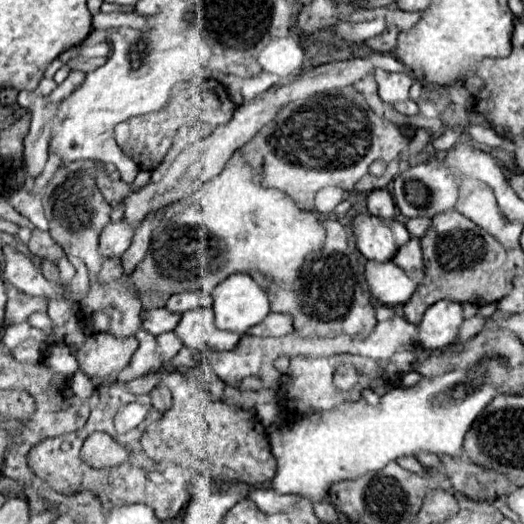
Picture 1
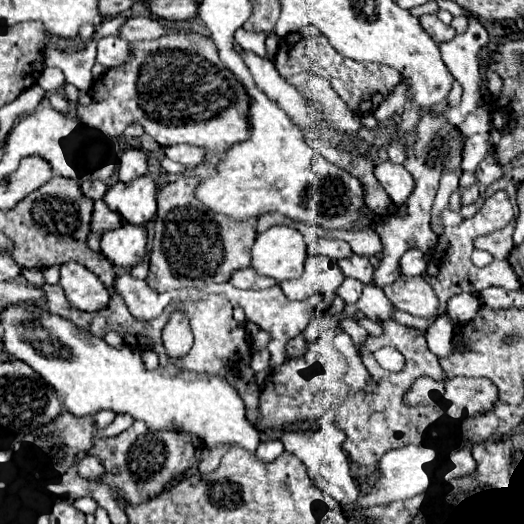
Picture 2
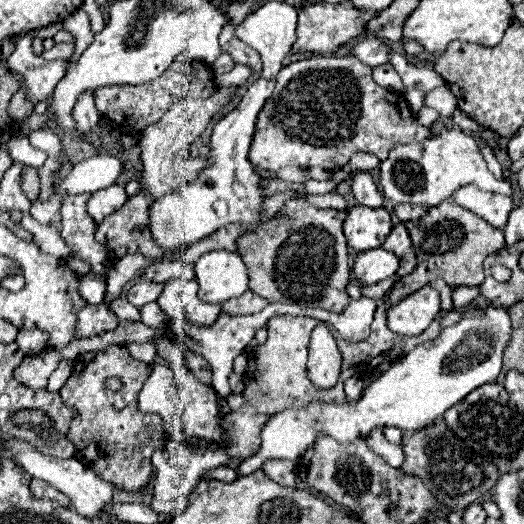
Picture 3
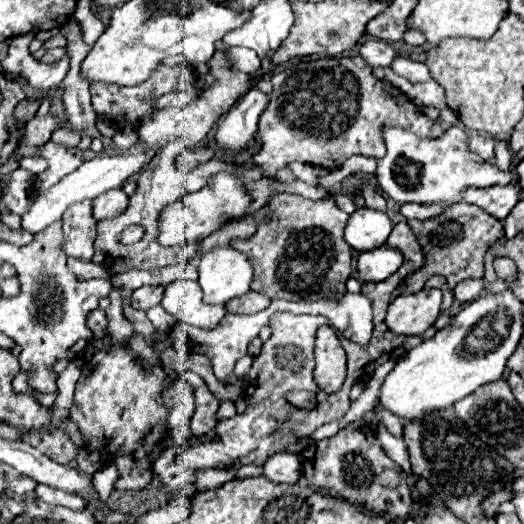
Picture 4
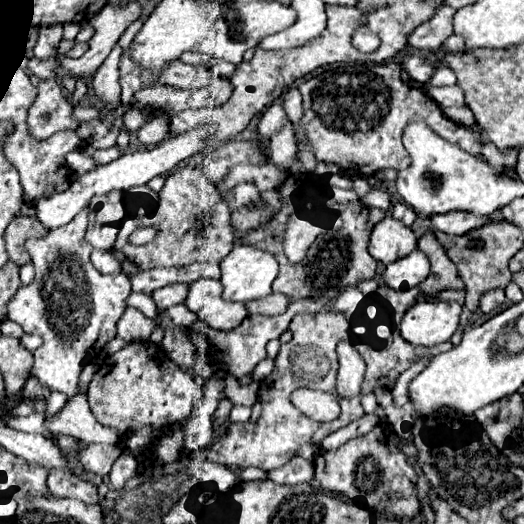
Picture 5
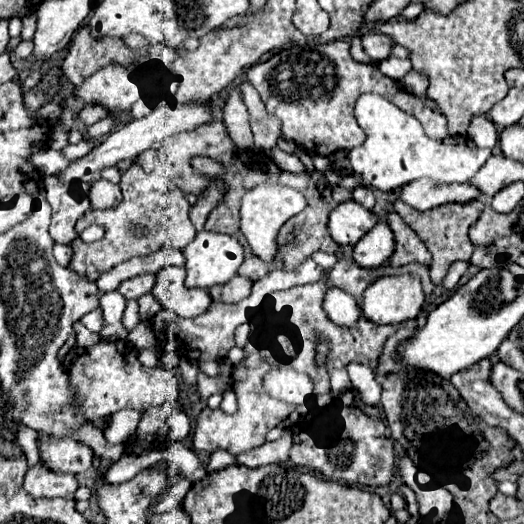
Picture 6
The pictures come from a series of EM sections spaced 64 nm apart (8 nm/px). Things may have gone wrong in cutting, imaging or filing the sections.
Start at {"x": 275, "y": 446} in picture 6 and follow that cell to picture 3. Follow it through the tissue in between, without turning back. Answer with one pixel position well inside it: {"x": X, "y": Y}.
{"x": 280, "y": 471}

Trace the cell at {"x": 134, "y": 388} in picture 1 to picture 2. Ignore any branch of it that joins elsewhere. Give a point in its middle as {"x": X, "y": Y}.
{"x": 373, "y": 329}

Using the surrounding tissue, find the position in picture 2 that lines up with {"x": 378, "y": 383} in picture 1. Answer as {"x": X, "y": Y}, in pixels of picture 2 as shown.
{"x": 145, "y": 343}

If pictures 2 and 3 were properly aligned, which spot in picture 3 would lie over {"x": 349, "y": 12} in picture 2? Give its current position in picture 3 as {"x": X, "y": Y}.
{"x": 145, "y": 38}

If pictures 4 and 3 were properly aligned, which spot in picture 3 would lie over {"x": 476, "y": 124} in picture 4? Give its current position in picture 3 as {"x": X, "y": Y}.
{"x": 479, "y": 129}

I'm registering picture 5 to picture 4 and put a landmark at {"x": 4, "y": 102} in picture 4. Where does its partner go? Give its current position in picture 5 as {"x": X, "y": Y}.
{"x": 33, "y": 94}

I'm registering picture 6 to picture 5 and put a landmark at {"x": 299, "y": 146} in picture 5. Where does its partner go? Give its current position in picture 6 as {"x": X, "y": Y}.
{"x": 253, "y": 130}

